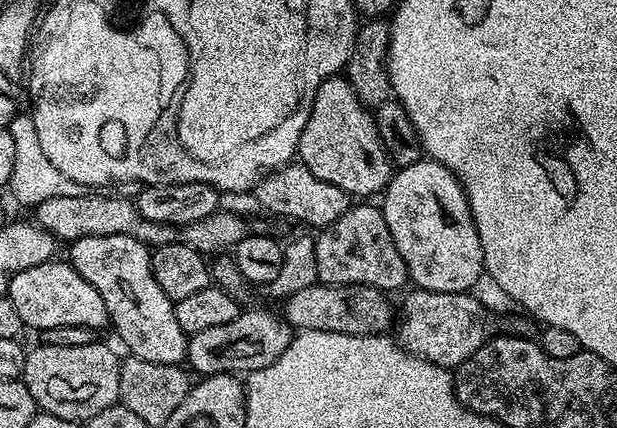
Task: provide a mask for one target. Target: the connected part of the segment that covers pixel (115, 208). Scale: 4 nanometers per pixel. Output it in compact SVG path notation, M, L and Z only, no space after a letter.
M85 191L80 195L46 199L35 206L35 224L64 243L71 243L90 235L126 235L144 242L149 247L165 245L177 240L178 233L171 225L150 223L136 210L135 200L124 197L107 197L104 191Z

